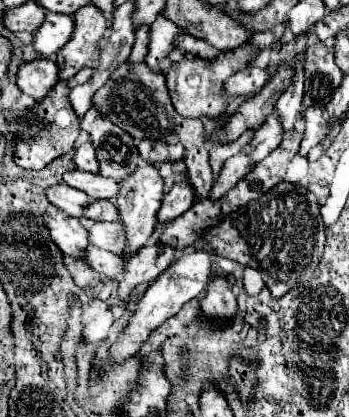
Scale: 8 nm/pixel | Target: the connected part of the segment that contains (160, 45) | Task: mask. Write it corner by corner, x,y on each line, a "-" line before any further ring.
157,16
157,20
151,24
149,34
151,38
149,38
149,52
147,52
145,62
153,70
159,70
159,60
163,60
171,52
171,38
183,32
179,32
179,28
173,22
167,22
167,18

